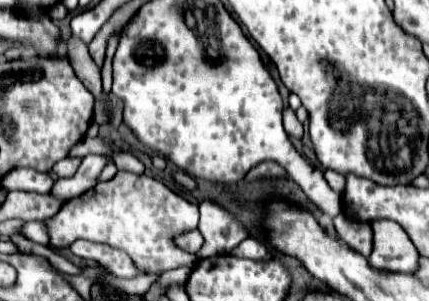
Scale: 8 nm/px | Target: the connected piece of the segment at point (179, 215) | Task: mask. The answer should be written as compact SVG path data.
M118 172L114 180L98 182L92 190L70 198L52 216L46 218L50 244L68 248L74 240L84 238L90 242L104 242L112 248L124 250L140 274L164 274L176 268L190 268L198 262L196 254L188 254L174 244L178 234L198 226L196 204L174 194L158 179L132 172Z

